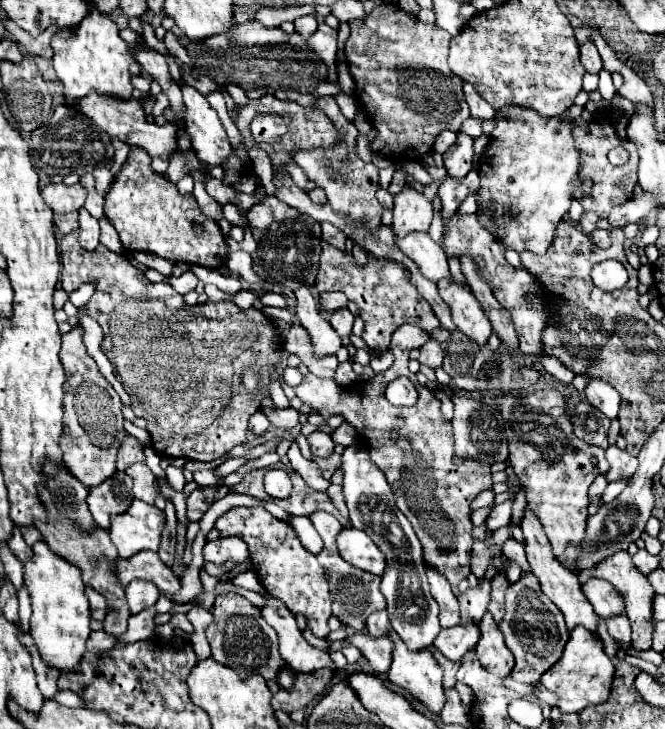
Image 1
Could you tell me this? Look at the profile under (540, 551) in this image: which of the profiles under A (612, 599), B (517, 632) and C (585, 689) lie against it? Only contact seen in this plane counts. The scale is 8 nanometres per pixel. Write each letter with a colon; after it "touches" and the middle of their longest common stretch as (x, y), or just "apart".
A: touches (588, 600)
B: touches (550, 600)
C: touches (586, 629)

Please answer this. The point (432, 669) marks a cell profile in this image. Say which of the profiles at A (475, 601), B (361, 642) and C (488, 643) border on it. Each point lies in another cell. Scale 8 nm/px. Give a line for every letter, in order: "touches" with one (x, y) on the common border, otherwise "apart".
A: apart
B: touches (392, 653)
C: apart

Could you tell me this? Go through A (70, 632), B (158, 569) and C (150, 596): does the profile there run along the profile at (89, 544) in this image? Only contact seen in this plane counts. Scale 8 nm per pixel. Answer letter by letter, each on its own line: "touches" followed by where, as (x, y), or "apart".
A: touches (65, 559)
B: touches (115, 576)
C: touches (127, 601)

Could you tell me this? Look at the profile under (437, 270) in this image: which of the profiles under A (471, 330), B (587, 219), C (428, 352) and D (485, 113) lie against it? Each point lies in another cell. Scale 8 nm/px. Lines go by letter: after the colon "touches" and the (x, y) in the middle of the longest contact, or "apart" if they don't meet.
A: touches (444, 279)
B: apart
C: apart
D: apart

